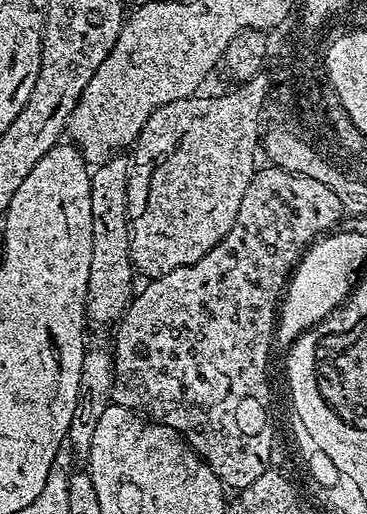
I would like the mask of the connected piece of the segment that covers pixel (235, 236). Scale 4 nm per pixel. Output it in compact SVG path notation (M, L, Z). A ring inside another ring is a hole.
M266 168L256 171L249 187L245 187L245 196L241 198L241 207L237 210L237 219L234 221L229 235L225 235L225 239L221 239L221 243L217 243L217 247L210 249L204 257L197 259L197 263L177 267L165 275L148 280L147 286L140 293L138 290L132 296L130 305L119 318L117 328L114 330L114 333L116 332L115 349L113 348L115 370L113 371L113 391L111 392L112 402L126 409L132 409L133 412L156 421L158 425L173 427L173 431L182 435L184 441L209 466L213 475L217 475L221 484L228 490L236 489L236 491L245 490L273 465L273 461L271 461L271 454L275 449L273 433L277 429L274 424L271 424L271 413L267 410L267 404L271 401L271 385L267 382L267 360L270 357L272 360L273 357L275 326L277 314L281 308L281 298L290 282L291 274L295 271L295 266L299 264L312 242L322 238L328 231L334 230L345 217L341 199L337 199L337 195L333 195L333 191L329 191L329 187L325 187L325 183L317 183L317 179L305 179L301 175L284 169Z

